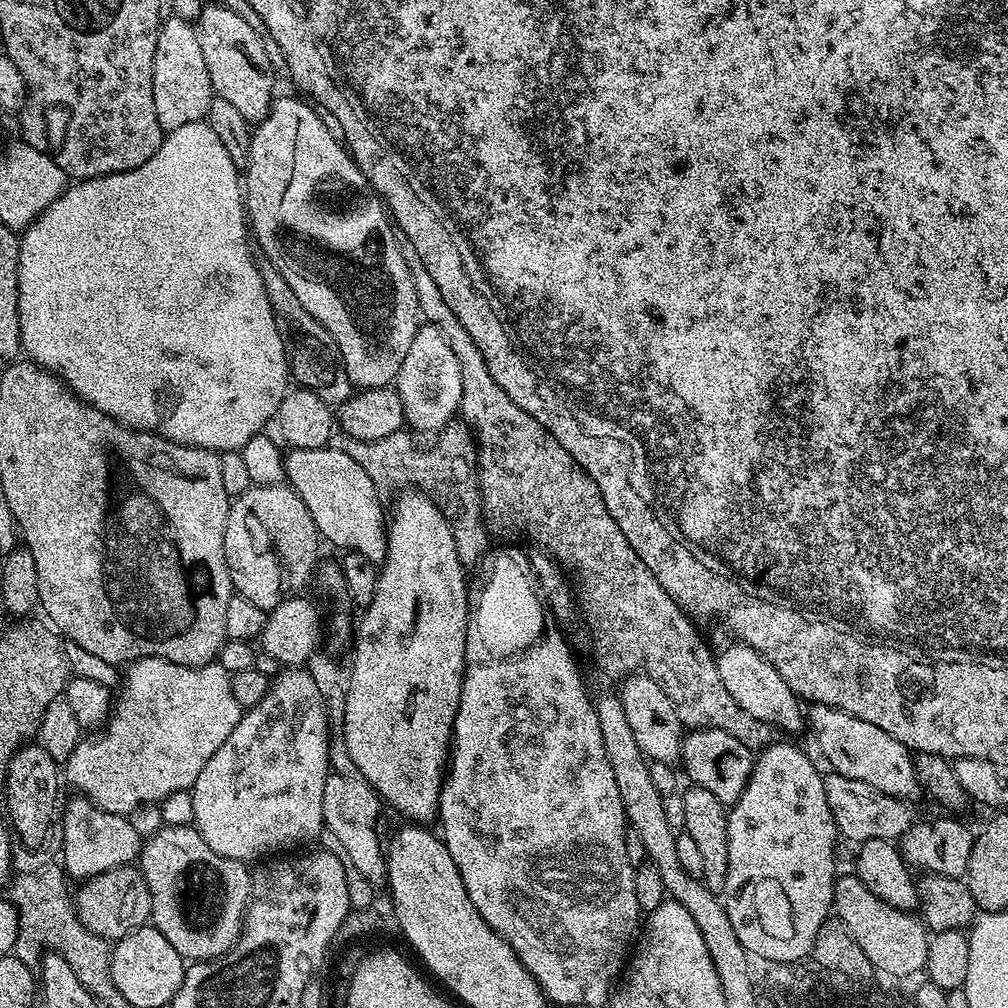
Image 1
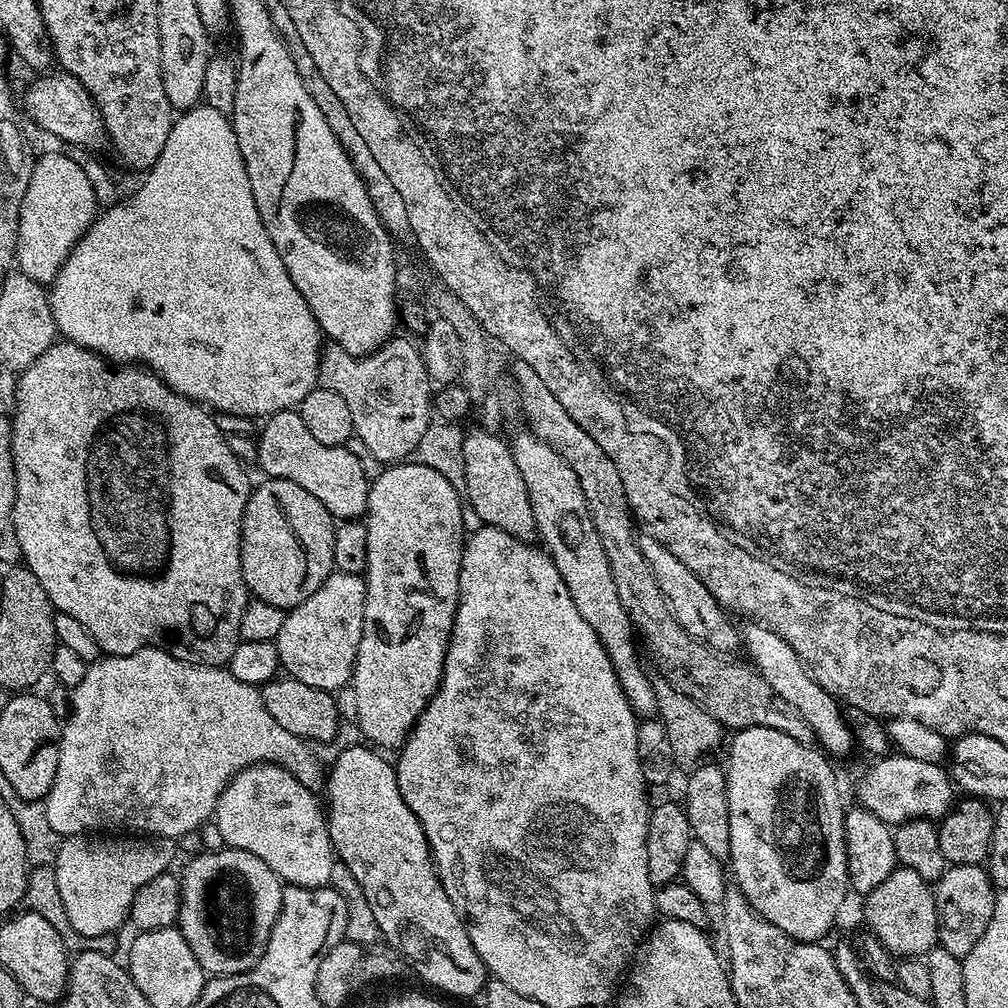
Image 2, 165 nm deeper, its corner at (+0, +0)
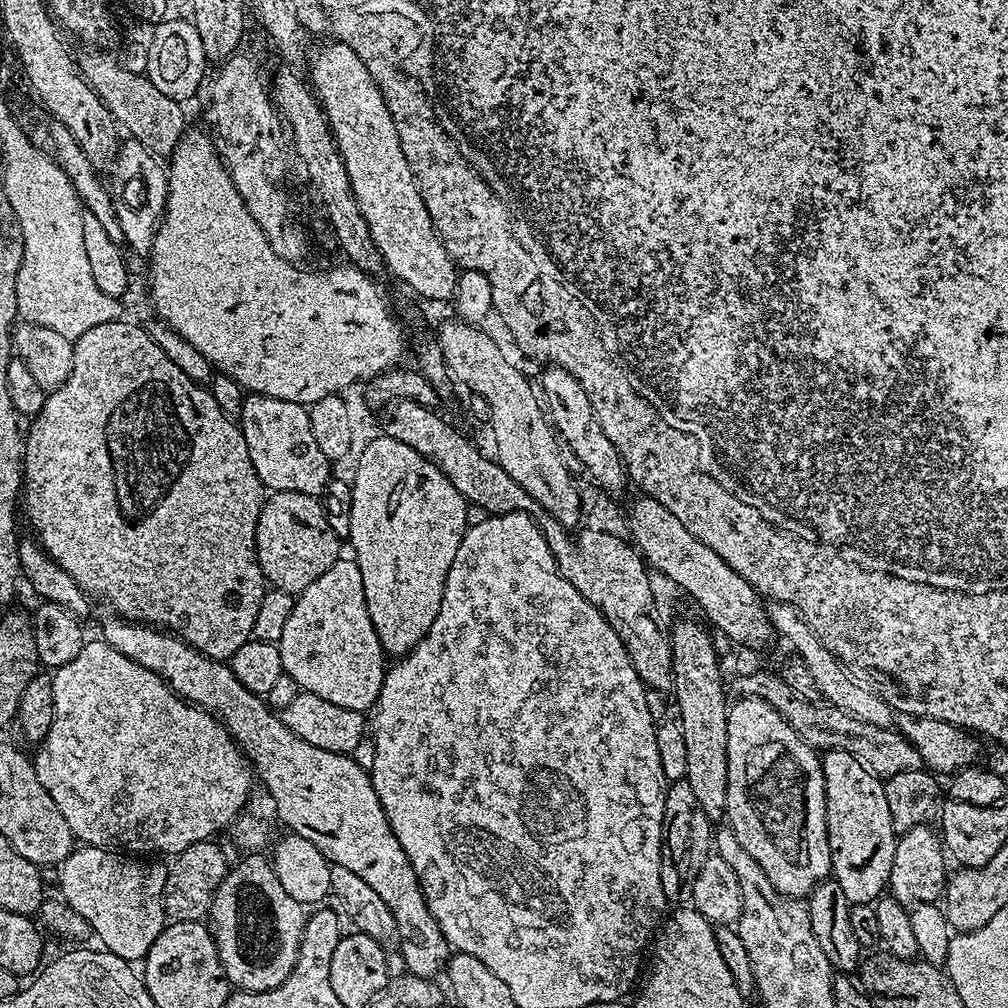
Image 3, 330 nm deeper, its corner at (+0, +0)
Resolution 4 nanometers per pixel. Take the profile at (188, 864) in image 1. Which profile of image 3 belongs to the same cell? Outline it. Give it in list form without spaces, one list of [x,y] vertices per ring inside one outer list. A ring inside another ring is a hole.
[[[248,854],[222,878],[206,917],[229,985],[242,992],[274,990],[290,978],[304,933],[305,905],[294,902],[263,855]]]

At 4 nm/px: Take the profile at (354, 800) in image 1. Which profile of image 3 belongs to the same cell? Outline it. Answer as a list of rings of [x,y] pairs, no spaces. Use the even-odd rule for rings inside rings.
[[[96,638],[96,640],[89,639],[82,646],[82,650],[78,650],[78,658],[74,658],[74,662],[66,662],[66,666],[55,669],[51,677],[54,686],[54,714],[48,733],[44,735],[43,740],[39,741],[37,748],[40,749],[37,750],[36,756],[34,755],[38,782],[46,786],[46,794],[50,794],[50,798],[54,800],[112,800],[112,824],[120,824],[116,816],[124,816],[124,820],[132,824],[132,832],[128,832],[128,836],[132,836],[132,840],[128,840],[128,844],[132,844],[128,850],[129,853],[181,852],[186,850],[186,846],[194,846],[194,842],[213,839],[217,835],[215,832],[220,832],[223,828],[225,831],[237,815],[245,811],[244,803],[252,792],[252,780],[254,784],[254,769],[248,757],[240,751],[239,744],[232,739],[222,721],[217,720],[212,713],[201,708],[200,705],[189,704],[188,701],[176,695],[159,672],[146,670],[146,666],[126,658],[126,654],[118,654],[118,650],[114,650],[114,646],[107,644],[103,638]]]

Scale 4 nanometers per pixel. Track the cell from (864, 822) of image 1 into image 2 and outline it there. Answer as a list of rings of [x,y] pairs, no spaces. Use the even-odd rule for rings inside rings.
[[[901,754],[881,756],[860,776],[856,784],[855,803],[870,810],[884,824],[895,826],[908,820],[939,821],[948,815],[952,804],[954,781],[939,763],[931,764],[919,758]]]

